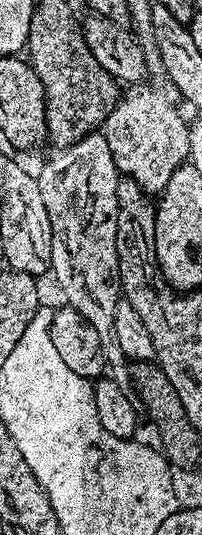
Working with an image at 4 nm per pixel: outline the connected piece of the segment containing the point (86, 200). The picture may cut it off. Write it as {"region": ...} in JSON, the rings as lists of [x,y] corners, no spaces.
{"region":[[[96,131],[73,143],[67,149],[56,152],[56,157],[37,173],[41,187],[41,200],[45,202],[45,211],[49,211],[51,224],[51,268],[55,281],[63,288],[62,300],[73,306],[83,318],[97,331],[103,348],[105,373],[110,380],[116,381],[126,390],[132,388],[131,365],[123,345],[117,343],[115,334],[115,308],[121,300],[119,288],[119,264],[117,263],[117,183],[121,174],[113,163],[109,143],[105,143],[102,132]]]}

